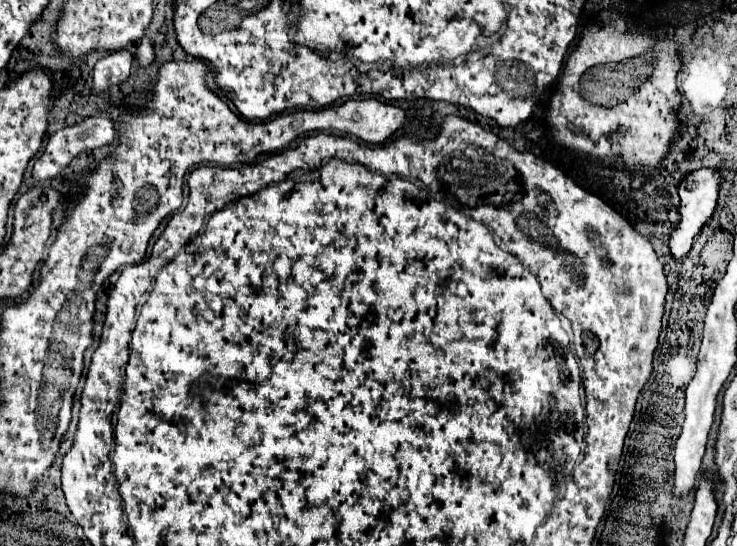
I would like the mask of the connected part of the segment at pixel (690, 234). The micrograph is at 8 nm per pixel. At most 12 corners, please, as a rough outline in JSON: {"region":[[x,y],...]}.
{"region":[[690,171],[678,185],[680,221],[670,233],[674,259],[712,217],[720,175]]}

